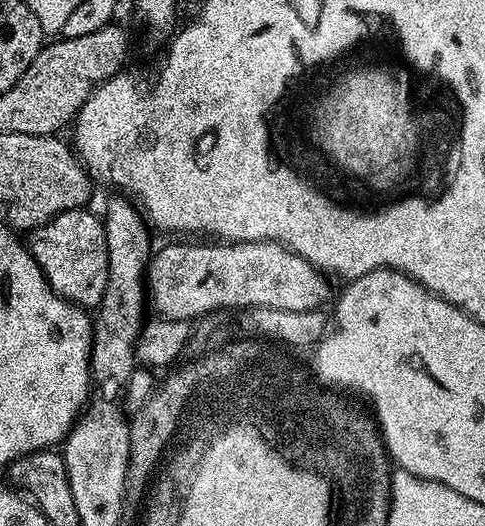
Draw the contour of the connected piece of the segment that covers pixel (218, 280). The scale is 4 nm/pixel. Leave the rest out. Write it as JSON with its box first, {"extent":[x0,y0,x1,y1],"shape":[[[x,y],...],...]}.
{"extent":[146,240,330,323],"shape":[[[174,240],[171,246],[162,246],[153,251],[150,256],[150,265],[146,268],[146,285],[148,287],[148,298],[154,306],[159,310],[161,317],[166,320],[173,320],[175,322],[189,323],[191,320],[205,318],[207,315],[215,311],[234,310],[237,306],[246,306],[245,308],[257,308],[263,306],[269,310],[287,310],[288,312],[300,312],[301,310],[318,310],[321,307],[321,302],[325,300],[330,294],[330,286],[327,275],[321,270],[317,270],[308,260],[304,260],[299,254],[295,254],[289,246],[276,242],[233,242],[231,244],[214,244],[218,246],[197,246],[196,243],[190,242],[194,240]]]}

